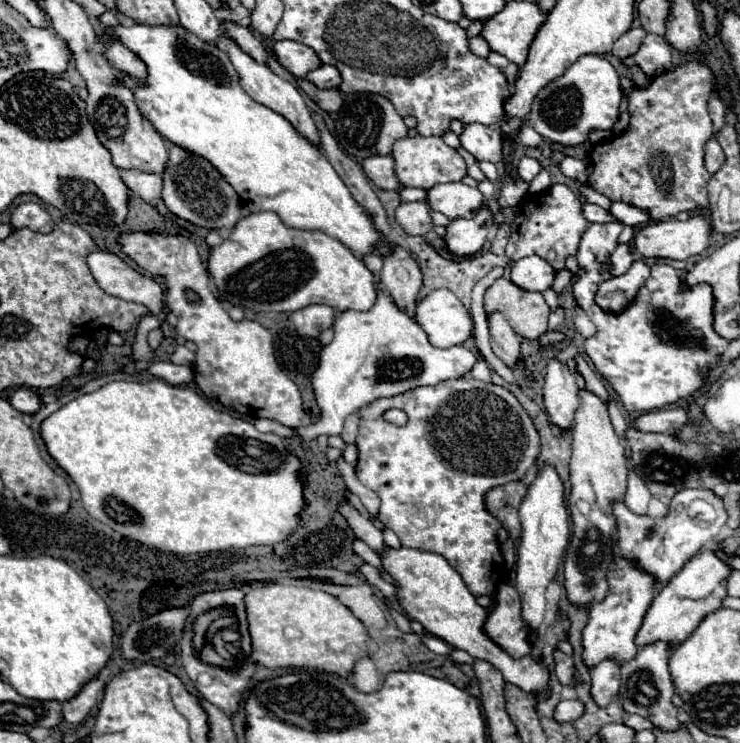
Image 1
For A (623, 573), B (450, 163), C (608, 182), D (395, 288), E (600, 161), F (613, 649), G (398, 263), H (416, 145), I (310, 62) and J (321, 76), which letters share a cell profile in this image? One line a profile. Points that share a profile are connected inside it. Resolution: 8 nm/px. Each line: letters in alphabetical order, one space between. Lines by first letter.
A F
B H
C E
D G
I
J

